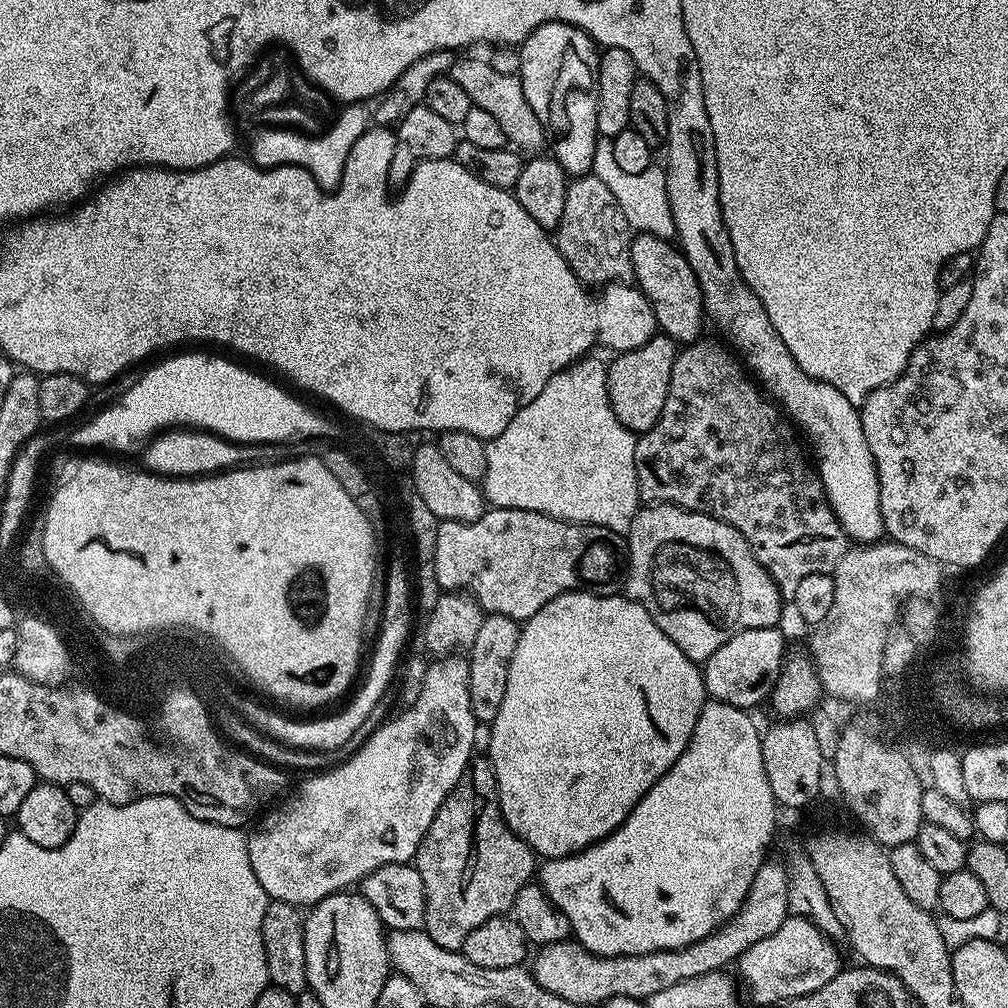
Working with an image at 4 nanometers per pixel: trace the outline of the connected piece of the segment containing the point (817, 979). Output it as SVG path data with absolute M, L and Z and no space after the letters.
M789 915L788 919L762 942L754 942L741 954L738 961L740 976L756 1004L783 1005L785 1000L793 1000L814 990L822 990L842 971L842 963L832 949L833 941L825 936L811 920L803 916Z

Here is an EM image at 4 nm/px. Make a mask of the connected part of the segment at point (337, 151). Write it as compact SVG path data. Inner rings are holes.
M351 103L343 107L328 129L319 136L302 136L296 132L282 131L279 133L258 134L254 143L249 145L251 163L257 168L301 167L306 169L318 182L323 192L329 194L340 187L342 174L345 172L346 158L353 149L354 142L368 131L366 126L366 112L360 108L353 108Z

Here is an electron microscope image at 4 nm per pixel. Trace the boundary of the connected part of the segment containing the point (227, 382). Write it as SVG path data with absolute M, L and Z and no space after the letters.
M190 352L172 356L142 373L113 408L82 425L72 440L80 448L90 448L86 450L109 448L112 452L132 452L135 448L143 449L145 439L158 431L160 425L180 421L208 424L216 432L244 436L244 440L276 440L276 436L281 436L285 442L320 436L328 428L318 413L311 412L298 397L291 396L274 381L226 358Z

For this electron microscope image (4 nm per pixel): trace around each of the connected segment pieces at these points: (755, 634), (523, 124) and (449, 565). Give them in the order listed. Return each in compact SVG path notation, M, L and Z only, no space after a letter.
M779 627L742 630L742 634L734 634L730 642L722 642L722 646L718 646L702 664L705 693L713 700L745 710L752 710L763 700L765 703L776 687L786 659L784 636L780 631Z
M457 59L450 71L450 79L458 82L466 94L470 94L473 105L486 110L502 125L502 134L506 134L508 144L524 154L536 154L545 147L546 137L542 122L538 122L538 114L530 110L530 102L526 102L526 94L522 90L519 75L503 72L484 60Z
M489 507L483 514L469 524L459 524L453 520L442 520L436 525L436 541L434 542L434 574L440 583L441 589L448 594L456 594L463 590L471 595L472 599L480 605L485 613L493 616L505 616L517 622L529 620L546 602L558 598L564 592L574 592L585 586L600 586L604 584L616 571L623 569L626 564L626 540L623 535L606 530L602 526L593 524L569 524L566 520L555 520L552 516L538 514L530 510L518 510L517 508L493 508Z

